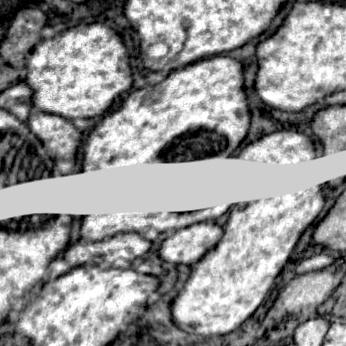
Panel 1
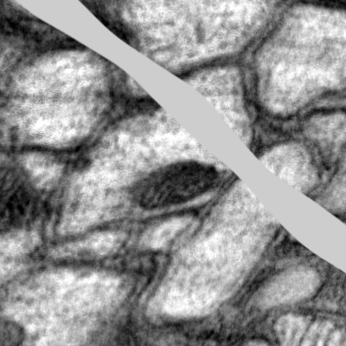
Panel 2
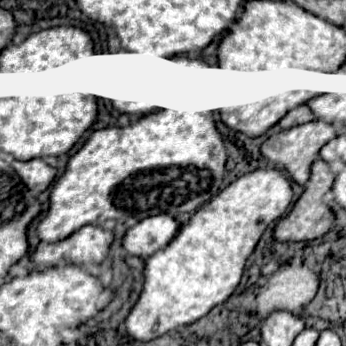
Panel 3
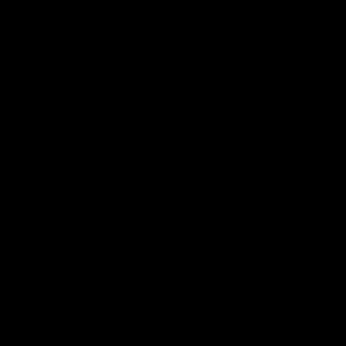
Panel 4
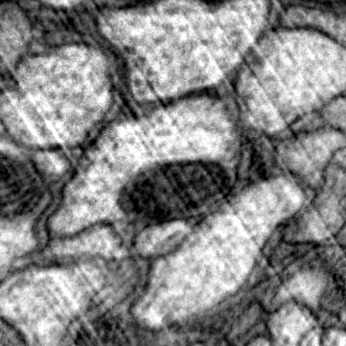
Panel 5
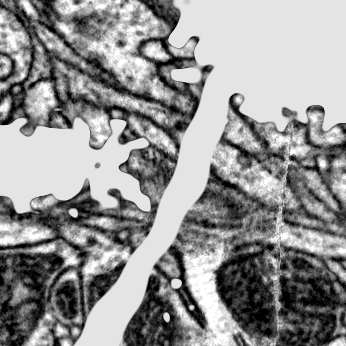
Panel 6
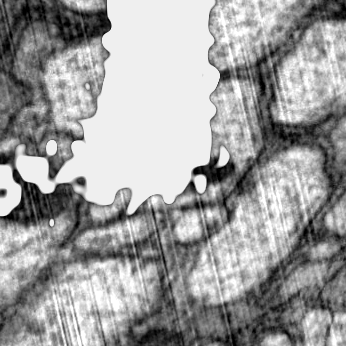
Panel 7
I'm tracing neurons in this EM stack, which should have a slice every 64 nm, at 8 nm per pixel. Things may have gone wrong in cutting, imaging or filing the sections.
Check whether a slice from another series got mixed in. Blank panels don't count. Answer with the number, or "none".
6

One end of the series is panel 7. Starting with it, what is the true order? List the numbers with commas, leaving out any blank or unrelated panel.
7, 1, 2, 3, 5

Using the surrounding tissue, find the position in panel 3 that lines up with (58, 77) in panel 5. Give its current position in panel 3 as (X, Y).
(30, 62)

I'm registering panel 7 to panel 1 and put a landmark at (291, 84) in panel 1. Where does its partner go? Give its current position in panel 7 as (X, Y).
(293, 97)

